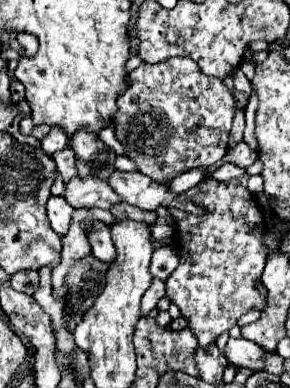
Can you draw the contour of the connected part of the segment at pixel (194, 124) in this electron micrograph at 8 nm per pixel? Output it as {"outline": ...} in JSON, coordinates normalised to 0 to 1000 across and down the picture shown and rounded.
{"outline":[[[597,147],[541,168],[479,168],[438,198],[438,224],[403,255],[397,296],[397,348],[431,379],[438,405],[472,425],[472,436],[541,472],[590,472],[597,456],[666,436],[741,425],[783,394],[783,353],[810,302],[810,255],[797,250],[783,219],[748,204],[700,193],[666,152]]]}

